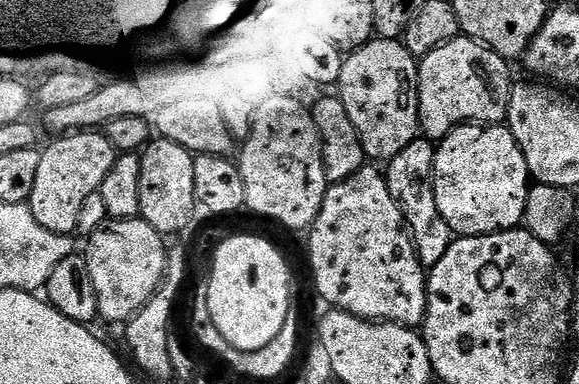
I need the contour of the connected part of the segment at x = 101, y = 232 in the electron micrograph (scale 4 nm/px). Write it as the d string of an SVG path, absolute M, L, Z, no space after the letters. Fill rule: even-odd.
M134 219L131 221L113 221L97 230L88 238L89 250L83 253L87 267L91 271L91 283L95 283L97 296L97 311L102 318L109 321L128 321L143 308L151 298L157 294L157 288L165 279L165 266L167 264L167 248L163 242L162 234L155 231L147 222Z

